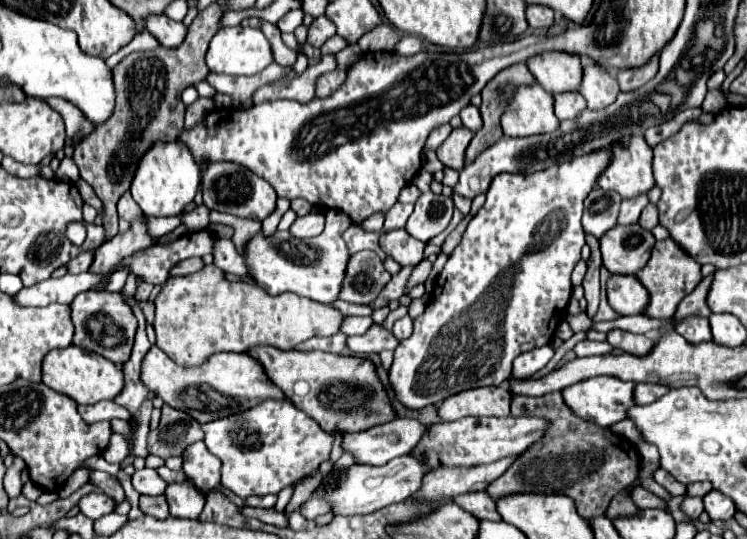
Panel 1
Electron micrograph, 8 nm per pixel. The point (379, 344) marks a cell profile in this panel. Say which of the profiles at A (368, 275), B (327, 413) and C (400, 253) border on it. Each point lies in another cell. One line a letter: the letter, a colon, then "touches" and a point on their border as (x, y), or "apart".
A: apart
B: touches (359, 355)
C: apart

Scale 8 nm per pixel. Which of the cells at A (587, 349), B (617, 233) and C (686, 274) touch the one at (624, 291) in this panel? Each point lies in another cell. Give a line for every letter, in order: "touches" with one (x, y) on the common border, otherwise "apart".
A: apart
B: touches (621, 274)
C: touches (646, 290)

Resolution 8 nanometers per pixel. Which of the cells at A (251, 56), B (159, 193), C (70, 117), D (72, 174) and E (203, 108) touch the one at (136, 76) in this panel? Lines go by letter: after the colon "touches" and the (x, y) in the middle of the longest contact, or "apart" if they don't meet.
A: touches (207, 48)
B: touches (142, 157)
C: touches (89, 134)
D: touches (76, 166)
E: touches (183, 116)

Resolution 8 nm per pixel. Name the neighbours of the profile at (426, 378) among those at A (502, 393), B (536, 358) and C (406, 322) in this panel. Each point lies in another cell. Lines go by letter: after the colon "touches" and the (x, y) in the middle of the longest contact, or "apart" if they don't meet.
A: touches (471, 388)
B: touches (525, 352)
C: touches (411, 332)

